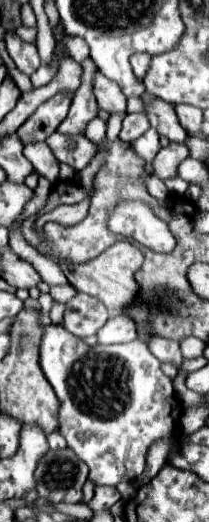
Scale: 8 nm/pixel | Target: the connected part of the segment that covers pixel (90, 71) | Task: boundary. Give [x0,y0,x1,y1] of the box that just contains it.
[56,59,98,135]

